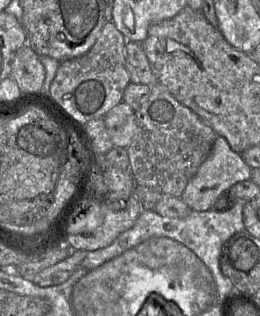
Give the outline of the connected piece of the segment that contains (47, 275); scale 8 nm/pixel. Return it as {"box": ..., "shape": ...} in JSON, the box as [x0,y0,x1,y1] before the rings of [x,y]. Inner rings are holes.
{"box":[23,250,87,287],"shape":[[[74,250],[72,254],[64,260],[47,267],[42,271],[24,275],[23,277],[43,287],[61,284],[74,273],[86,255],[87,252],[85,251]]]}

